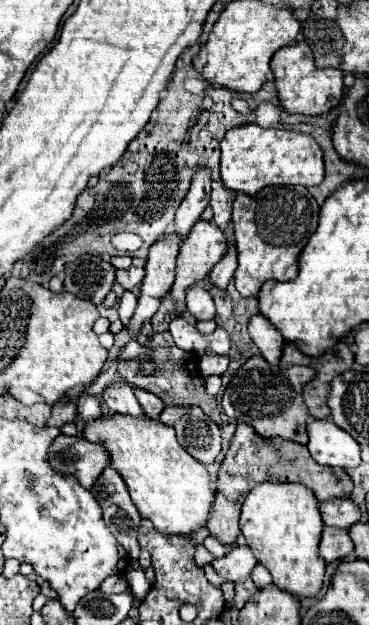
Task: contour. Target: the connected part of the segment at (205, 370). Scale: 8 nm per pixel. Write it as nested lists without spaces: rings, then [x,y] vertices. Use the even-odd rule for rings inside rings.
[[[203,355],[203,357],[199,357],[199,373],[203,377],[223,375],[227,371],[227,365],[229,365],[229,357],[223,357],[223,355]]]

